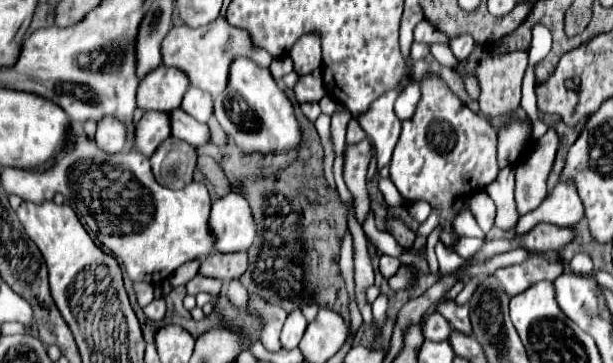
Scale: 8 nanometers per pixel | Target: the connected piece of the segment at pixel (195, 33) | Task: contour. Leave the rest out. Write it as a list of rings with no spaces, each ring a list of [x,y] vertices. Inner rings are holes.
[[[219,16],[213,24],[201,26],[201,28],[187,28],[185,24],[173,26],[169,30],[169,34],[165,36],[163,44],[161,44],[163,64],[183,70],[187,74],[191,86],[209,92],[213,98],[217,98],[225,90],[225,82],[227,82],[231,60],[235,56],[239,56],[239,54],[241,56],[249,56],[251,60],[255,60],[263,68],[269,68],[269,64],[273,60],[265,50],[253,48],[251,36],[245,30],[233,28],[223,16]]]

